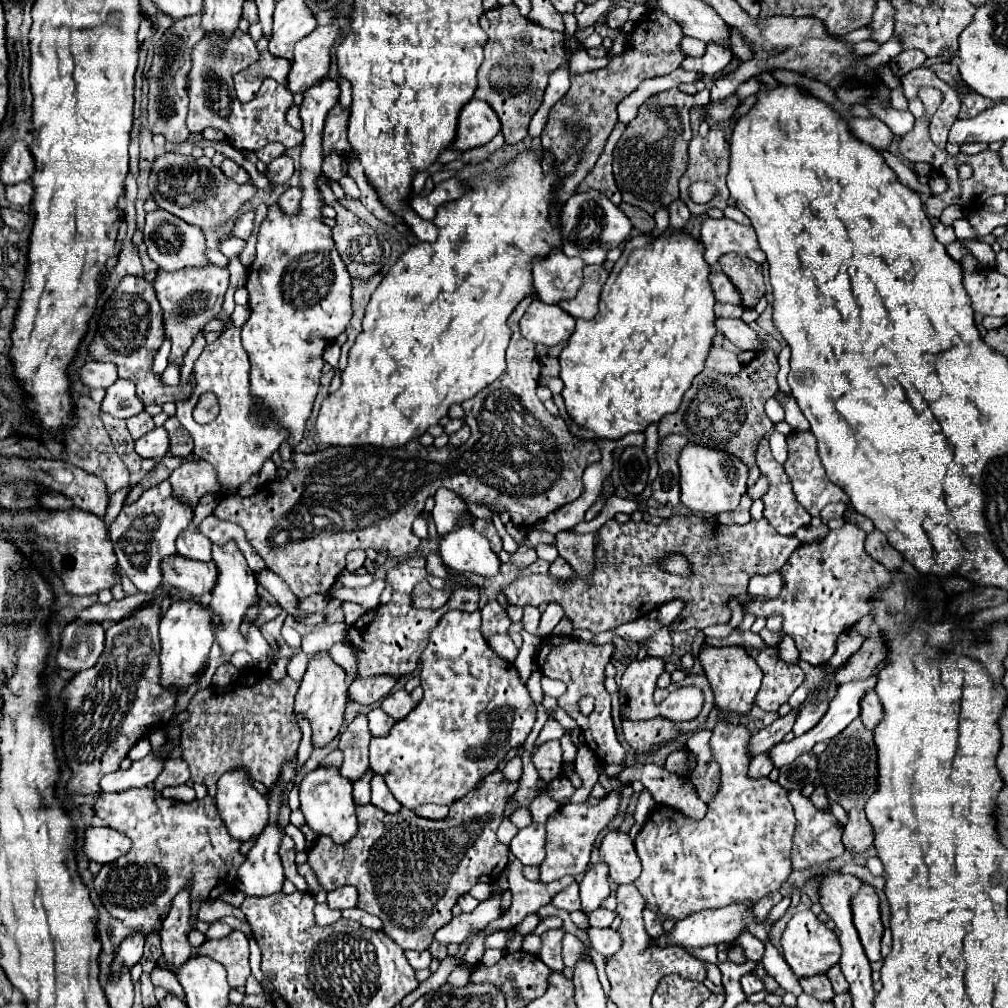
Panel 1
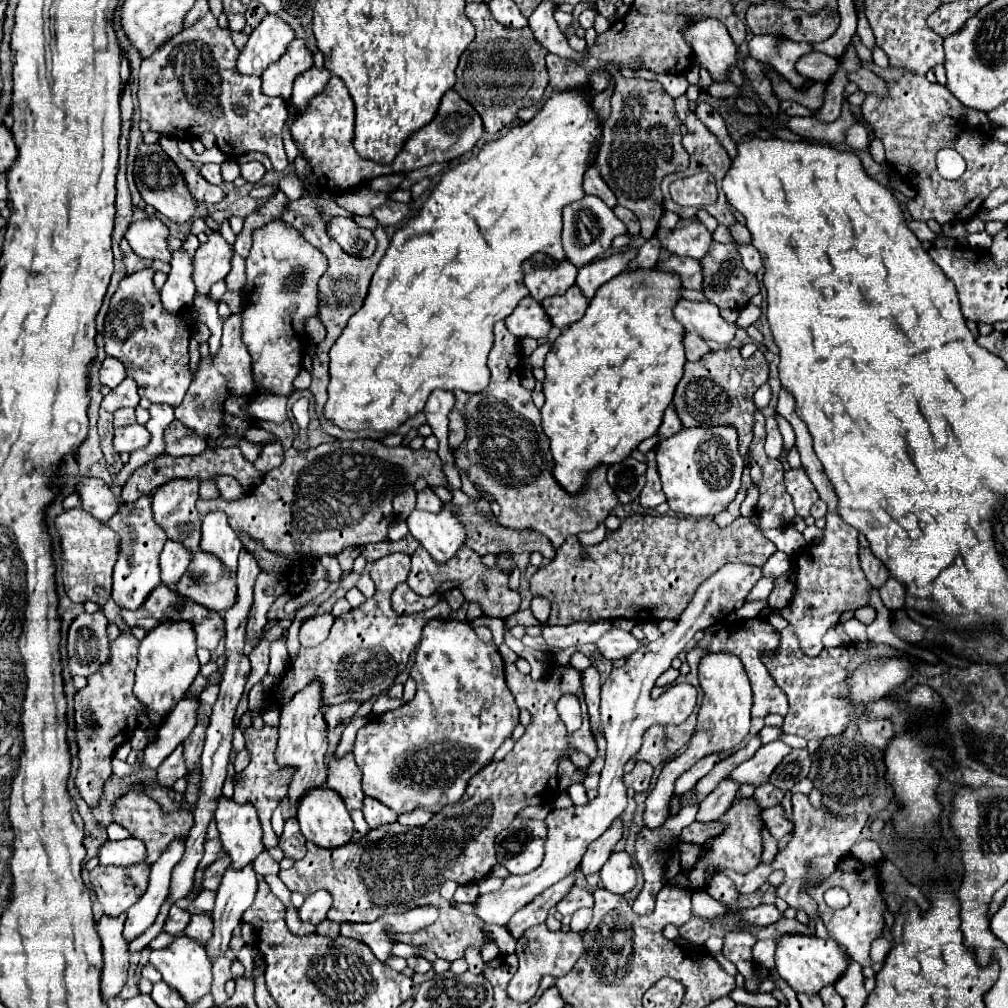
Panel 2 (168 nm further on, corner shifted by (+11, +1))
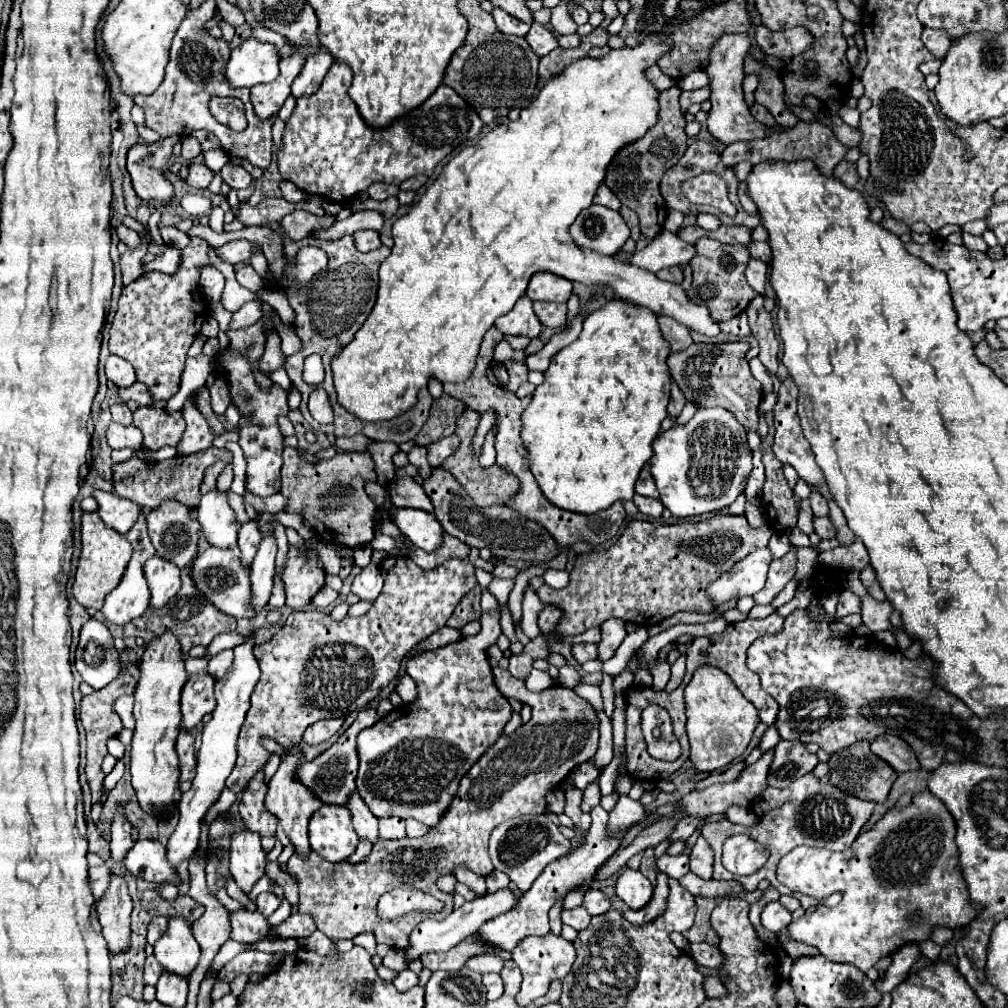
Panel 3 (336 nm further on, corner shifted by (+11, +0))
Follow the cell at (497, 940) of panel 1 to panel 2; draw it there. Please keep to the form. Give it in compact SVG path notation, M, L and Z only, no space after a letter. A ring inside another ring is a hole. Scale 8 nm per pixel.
M468 950L468 954L464 954L464 960L468 962L472 974L480 974L480 972L482 972L484 964L480 964L480 950Z

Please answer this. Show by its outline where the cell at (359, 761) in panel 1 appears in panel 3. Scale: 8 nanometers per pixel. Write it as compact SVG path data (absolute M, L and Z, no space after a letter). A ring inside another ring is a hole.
M354 793L350 797L348 809L352 813L352 821L354 821L354 829L358 833L360 839L368 839L370 843L376 843L378 837L378 819L372 815L372 811L368 809L368 805L360 799L358 793Z

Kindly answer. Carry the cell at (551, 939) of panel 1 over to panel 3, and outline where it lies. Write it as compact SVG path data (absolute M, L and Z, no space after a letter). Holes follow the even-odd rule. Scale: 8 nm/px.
M548 933L546 937L528 937L528 939L522 939L518 943L518 947L512 951L512 961L520 967L522 977L524 977L516 1001L520 1005L528 1005L534 999L546 995L546 991L548 991L548 987L550 987L550 983L554 979L564 979L564 975L568 975L574 959L576 959L574 945L570 941L566 941L564 937Z

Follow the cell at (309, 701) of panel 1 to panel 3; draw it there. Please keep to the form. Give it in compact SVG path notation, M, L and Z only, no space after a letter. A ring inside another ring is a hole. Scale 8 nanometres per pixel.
M288 749L288 757L280 763L276 775L272 777L270 781L270 787L268 787L268 795L266 795L266 807L268 811L282 823L282 829L284 833L288 835L290 843L294 845L296 853L300 857L308 857L310 853L310 843L308 843L308 821L310 821L310 815L322 807L320 799L314 797L314 793L310 789L306 789L302 783L298 783L294 779L294 773L298 769L298 763L300 763L300 757L302 753L296 751L296 749Z

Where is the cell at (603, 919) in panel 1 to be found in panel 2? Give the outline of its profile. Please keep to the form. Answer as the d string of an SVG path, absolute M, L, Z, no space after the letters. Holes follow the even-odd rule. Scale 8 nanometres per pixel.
M580 908L572 914L572 922L570 928L574 932L584 932L588 928L588 924L592 922L592 908Z

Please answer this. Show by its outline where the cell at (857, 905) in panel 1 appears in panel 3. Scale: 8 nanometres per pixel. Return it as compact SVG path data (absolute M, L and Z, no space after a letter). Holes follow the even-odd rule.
M922 791L912 797L908 807L890 809L872 829L862 833L852 847L840 853L818 847L792 849L778 863L778 881L792 891L800 891L816 899L842 893L842 901L836 907L820 905L814 913L792 921L788 925L788 937L816 947L828 961L850 963L860 971L868 971L878 959L892 955L898 947L930 939L934 927L958 929L972 923L982 907L972 903L968 895L954 837L956 823L950 811L944 809L944 803L940 803L940 799L936 799L930 791Z

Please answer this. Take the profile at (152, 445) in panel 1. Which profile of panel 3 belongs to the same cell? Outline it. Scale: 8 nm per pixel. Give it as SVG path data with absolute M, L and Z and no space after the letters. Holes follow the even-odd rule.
M112 421L106 431L106 439L112 449L124 449L124 447L140 449L142 447L140 429L136 429L134 425L118 425Z

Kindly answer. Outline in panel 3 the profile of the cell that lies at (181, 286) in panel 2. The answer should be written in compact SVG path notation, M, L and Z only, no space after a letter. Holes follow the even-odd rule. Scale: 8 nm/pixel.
M166 247L166 253L156 257L156 259L150 259L144 263L144 273L148 271L162 271L162 273L174 273L180 265L180 251L176 247Z

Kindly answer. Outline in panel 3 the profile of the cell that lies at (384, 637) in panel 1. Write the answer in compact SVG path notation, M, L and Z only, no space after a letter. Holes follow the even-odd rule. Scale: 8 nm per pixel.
M388 557L380 563L380 573L384 577L384 589L366 615L346 615L342 621L336 621L322 611L294 611L270 641L254 647L262 675L252 693L252 707L238 737L238 761L228 777L228 789L242 793L250 779L264 769L266 761L270 759L270 751L266 751L262 745L264 737L276 741L280 747L298 747L306 727L312 723L320 719L346 717L352 711L372 703L378 693L398 675L400 663L408 651L434 631L442 629L462 597L478 585L474 577L474 565L468 559L448 559L440 567L424 571L410 557Z

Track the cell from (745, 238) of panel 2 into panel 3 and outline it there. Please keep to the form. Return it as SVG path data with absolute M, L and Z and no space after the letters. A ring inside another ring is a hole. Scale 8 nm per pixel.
M754 241L754 243L748 245L748 249L750 249L750 253L752 253L754 259L760 259L760 261L764 261L764 263L770 263L772 253L770 253L770 245L768 245L768 243Z

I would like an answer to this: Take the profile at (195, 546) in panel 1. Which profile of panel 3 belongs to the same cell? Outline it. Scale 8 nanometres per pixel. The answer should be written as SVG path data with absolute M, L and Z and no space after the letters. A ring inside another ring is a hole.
M148 559L144 563L144 577L150 589L150 609L164 607L180 589L180 569L166 559Z

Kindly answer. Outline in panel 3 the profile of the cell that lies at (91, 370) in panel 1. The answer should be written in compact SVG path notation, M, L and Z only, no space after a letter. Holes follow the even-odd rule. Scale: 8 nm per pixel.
M110 355L106 361L106 377L118 387L130 387L132 383L136 383L134 367L116 355Z

